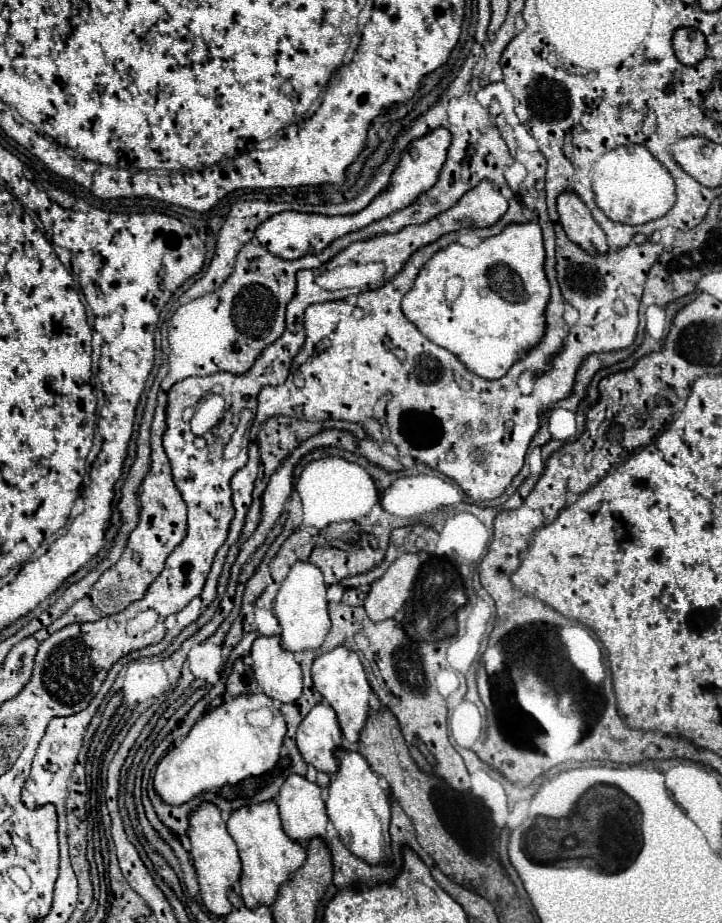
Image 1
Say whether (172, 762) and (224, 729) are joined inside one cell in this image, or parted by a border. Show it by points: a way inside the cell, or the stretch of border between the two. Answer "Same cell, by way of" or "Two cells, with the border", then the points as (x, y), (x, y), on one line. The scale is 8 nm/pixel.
Same cell, by way of (198, 747)

